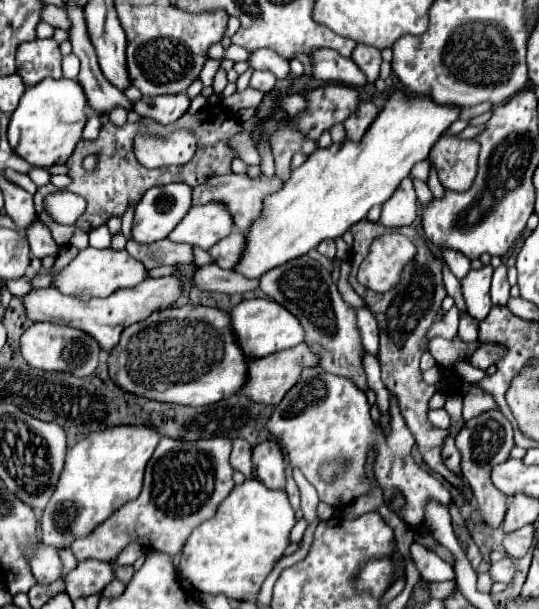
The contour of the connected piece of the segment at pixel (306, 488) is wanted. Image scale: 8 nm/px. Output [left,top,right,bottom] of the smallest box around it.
[294,470,318,524]

